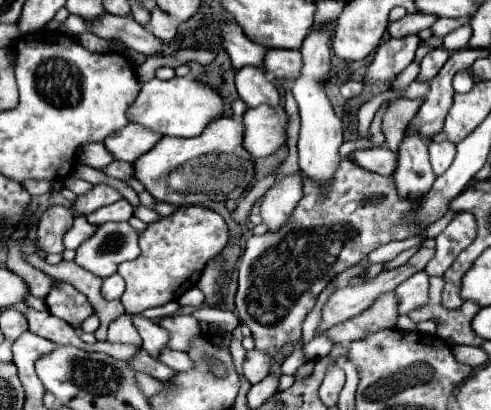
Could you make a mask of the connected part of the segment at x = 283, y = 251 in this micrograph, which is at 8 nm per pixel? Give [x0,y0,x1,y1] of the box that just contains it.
[235,157,425,377]

